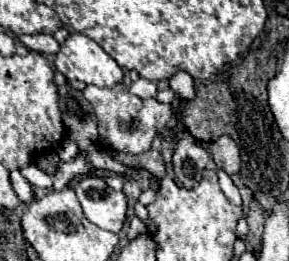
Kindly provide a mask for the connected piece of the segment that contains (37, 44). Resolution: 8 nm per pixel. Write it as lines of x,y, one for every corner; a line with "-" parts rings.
24,34
24,36
18,36
18,40
28,48
28,50
34,50
34,52
40,52
40,54
56,54
58,52
58,42
54,40
54,36
50,34

